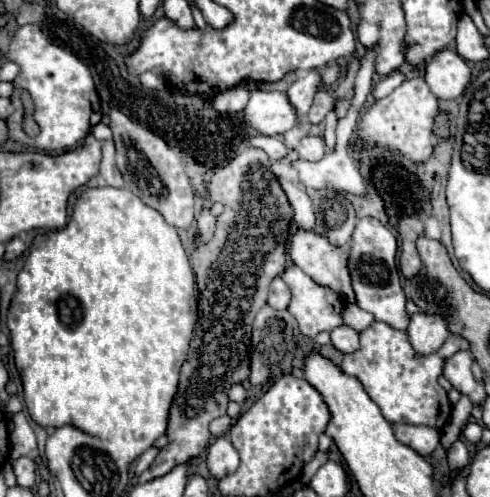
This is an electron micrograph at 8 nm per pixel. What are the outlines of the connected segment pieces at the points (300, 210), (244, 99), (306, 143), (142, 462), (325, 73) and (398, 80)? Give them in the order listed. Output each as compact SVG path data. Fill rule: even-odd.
M282 180L282 188L288 194L288 200L294 208L294 224L296 228L302 230L310 230L314 226L314 208L312 208L312 200L306 192L302 192L296 184Z
M236 86L232 90L226 90L226 92L218 94L212 100L212 106L220 114L226 114L226 112L242 112L246 108L246 104L248 104L248 98L250 98L250 92L244 86Z
M304 136L298 144L298 154L302 160L318 162L326 154L326 144L320 136Z
M148 448L140 458L138 458L138 462L136 462L136 470L134 470L134 474L136 476L140 476L150 464L152 464L152 460L156 458L156 454L158 454L158 450L156 448Z
M330 64L330 66L326 66L326 68L322 70L322 82L334 86L334 82L338 80L340 74L342 74L342 68L340 68L338 64Z
M394 72L394 76L386 76L386 78L384 78L384 80L380 80L380 84L372 90L374 100L380 100L380 98L388 96L388 94L390 94L394 88L398 88L404 80L406 80L406 78L404 78L404 74L402 74L402 72Z

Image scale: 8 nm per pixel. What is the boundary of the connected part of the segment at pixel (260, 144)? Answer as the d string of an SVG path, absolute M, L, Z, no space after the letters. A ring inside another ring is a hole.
M254 136L254 138L248 138L248 144L266 150L266 154L268 154L272 160L282 160L282 158L286 158L286 154L288 154L282 138L278 138L278 136L276 136L276 138L270 138L270 136Z

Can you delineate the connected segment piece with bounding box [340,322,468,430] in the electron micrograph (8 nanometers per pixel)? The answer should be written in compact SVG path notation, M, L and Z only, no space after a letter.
M372 322L372 326L360 334L360 350L346 354L340 368L344 374L360 380L366 394L378 404L390 424L424 424L434 430L442 430L450 418L452 404L446 390L438 384L438 376L442 374L444 360L464 348L468 348L466 340L452 334L438 352L418 356L412 350L406 332L394 330L382 322Z

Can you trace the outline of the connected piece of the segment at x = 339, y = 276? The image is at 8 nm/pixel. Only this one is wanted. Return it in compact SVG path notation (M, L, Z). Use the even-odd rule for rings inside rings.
M296 230L294 234L290 234L290 242L288 242L288 250L292 256L292 262L302 268L318 286L330 288L334 290L338 296L342 296L346 302L354 302L354 290L350 284L350 274L348 274L348 254L342 248L334 248L326 236L318 236L316 232L302 232Z

